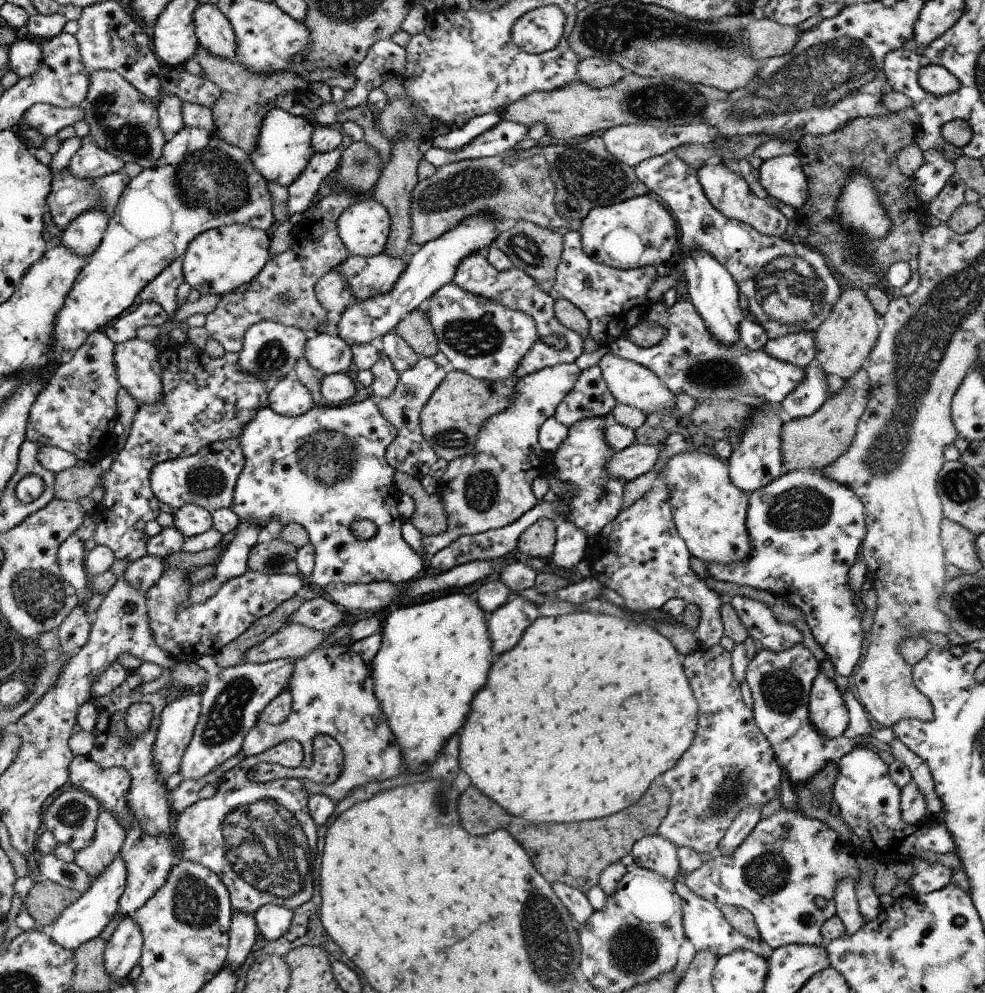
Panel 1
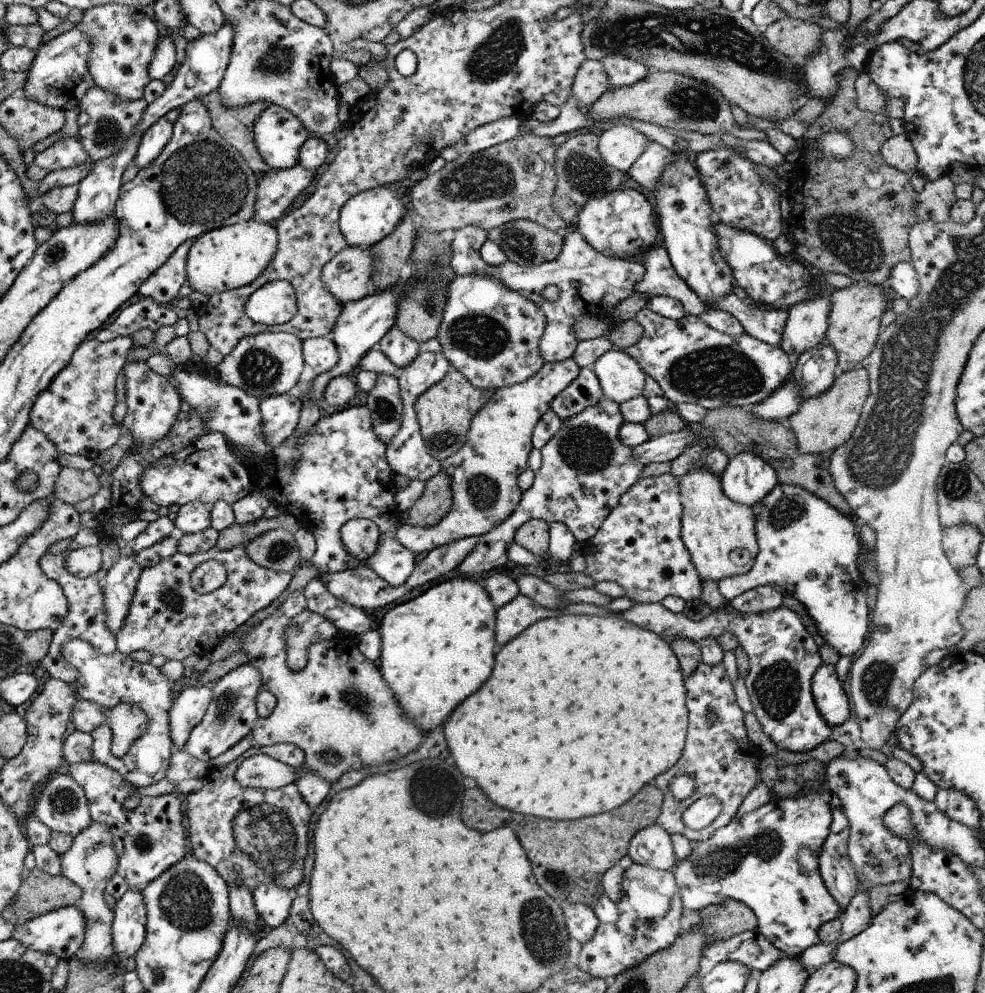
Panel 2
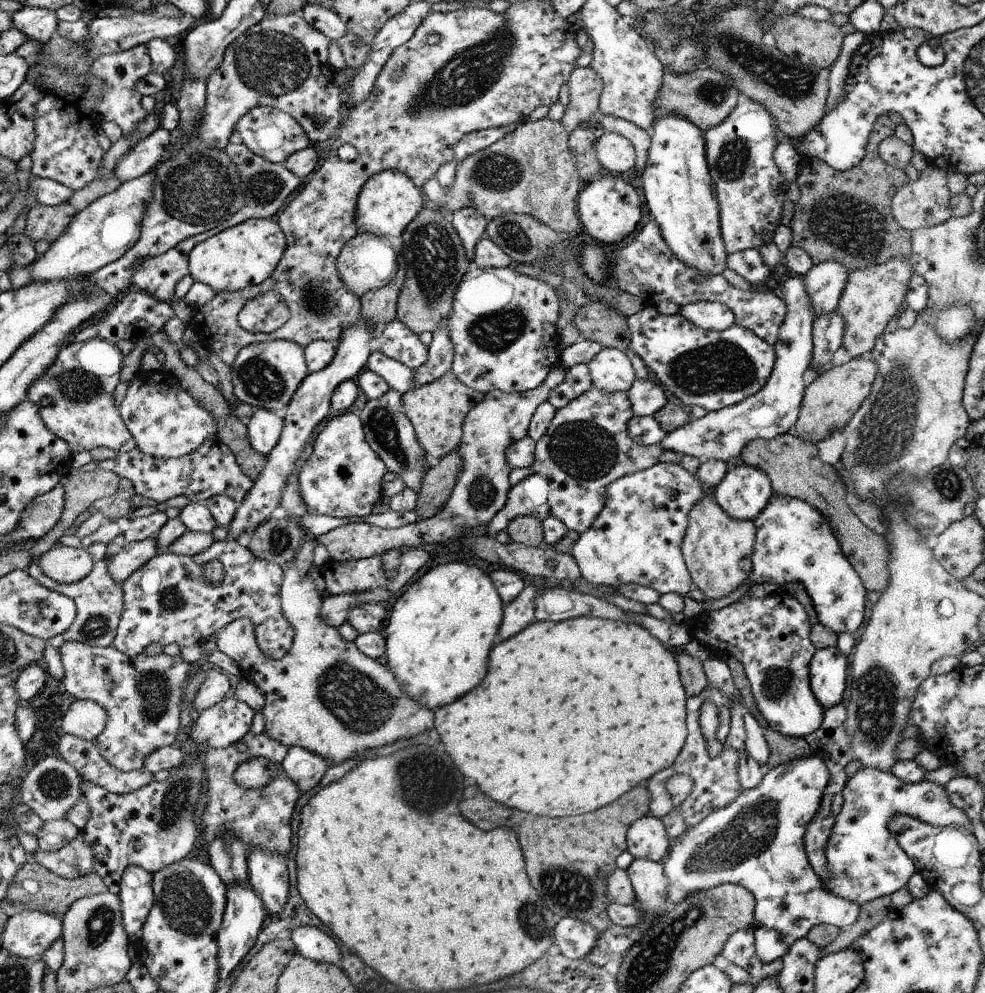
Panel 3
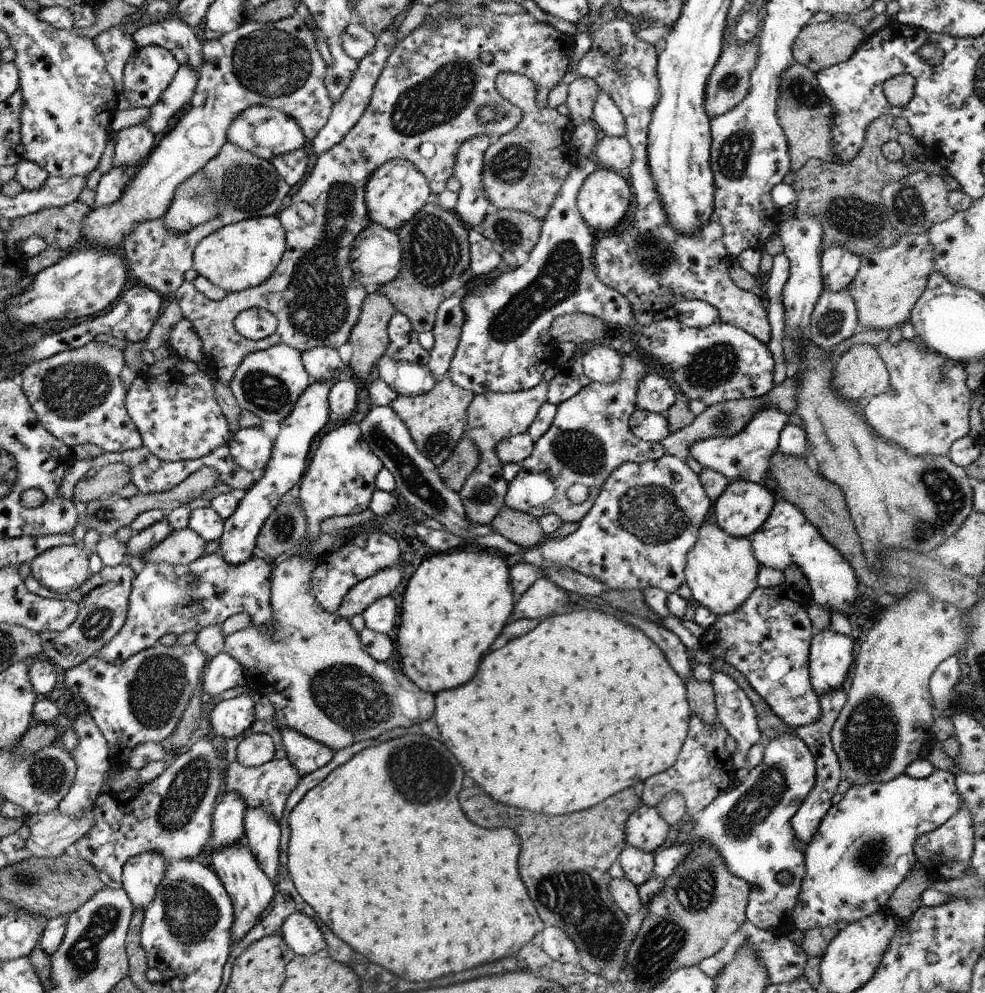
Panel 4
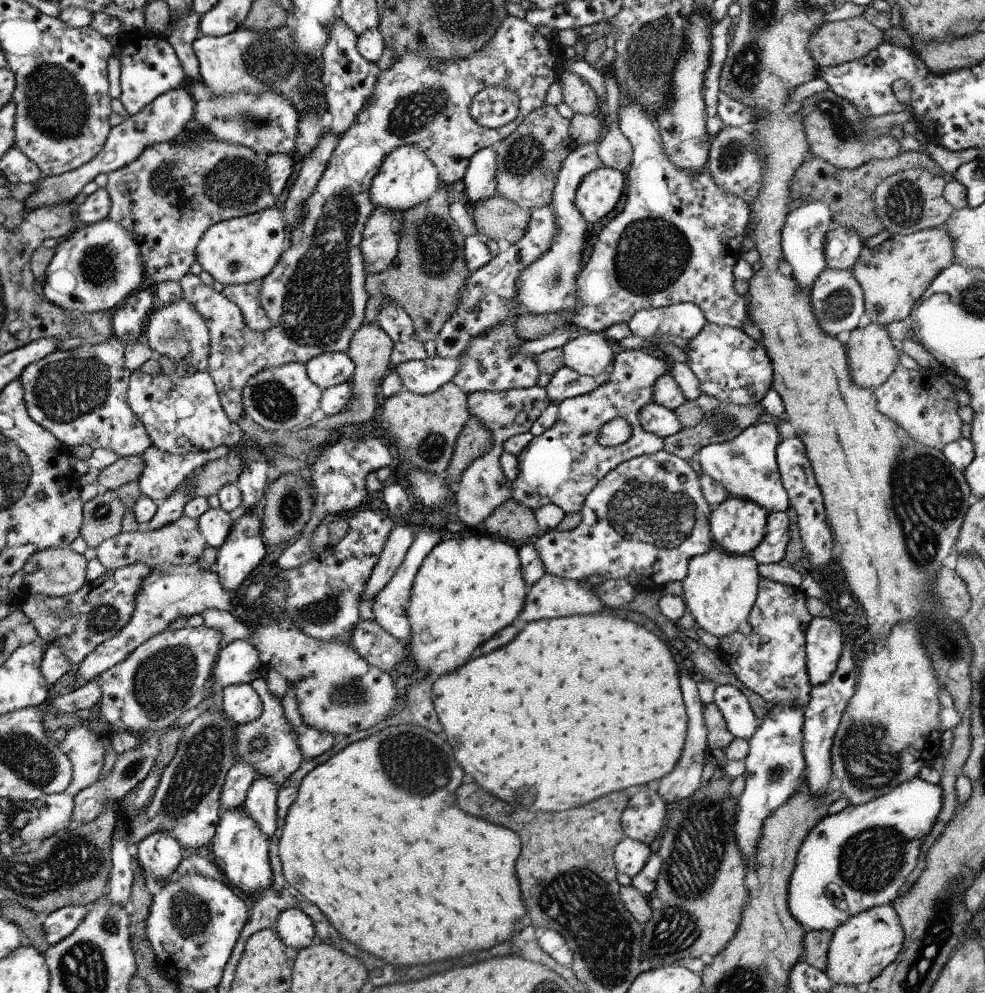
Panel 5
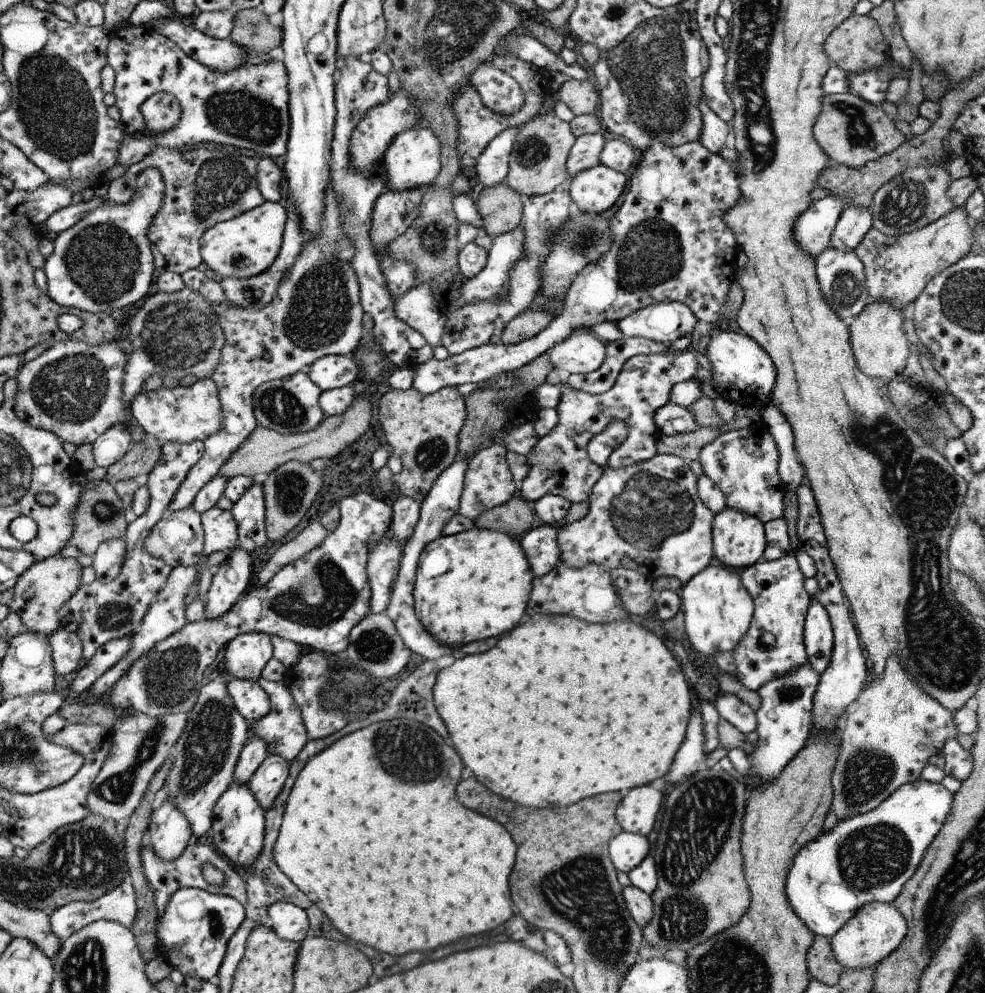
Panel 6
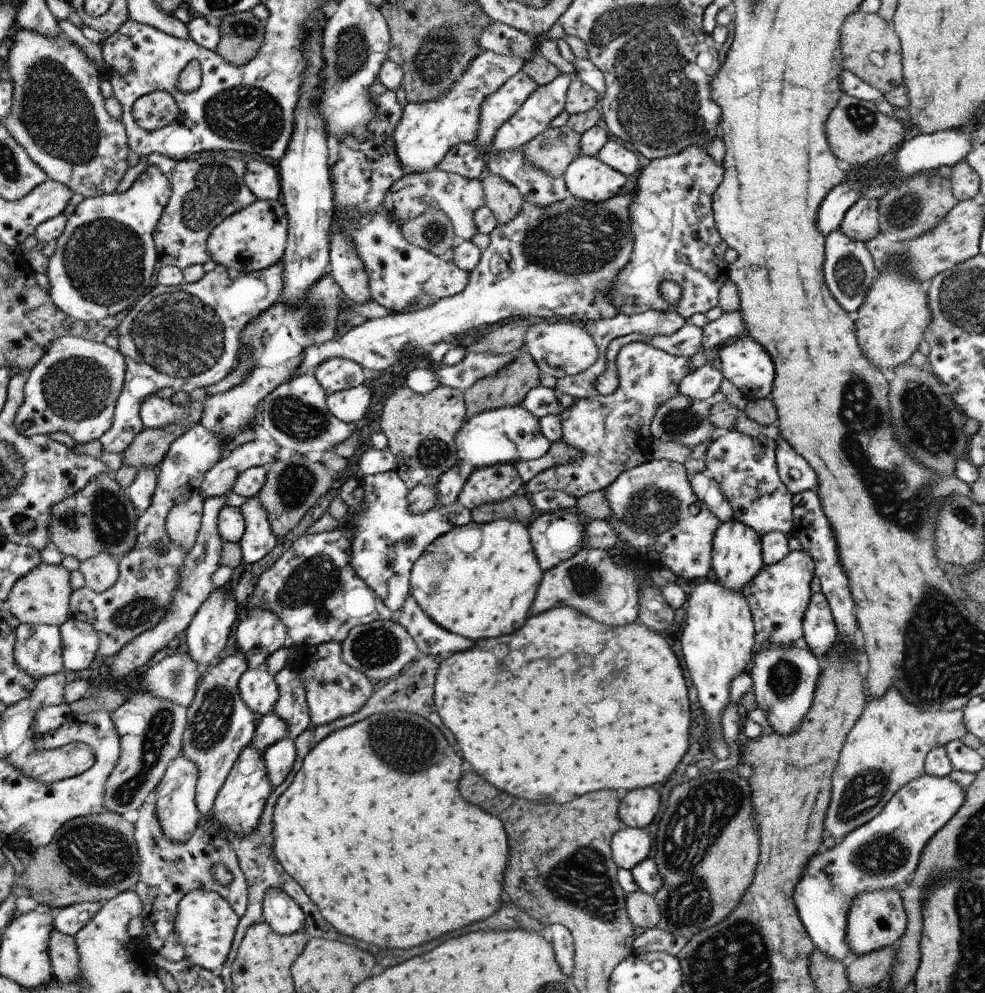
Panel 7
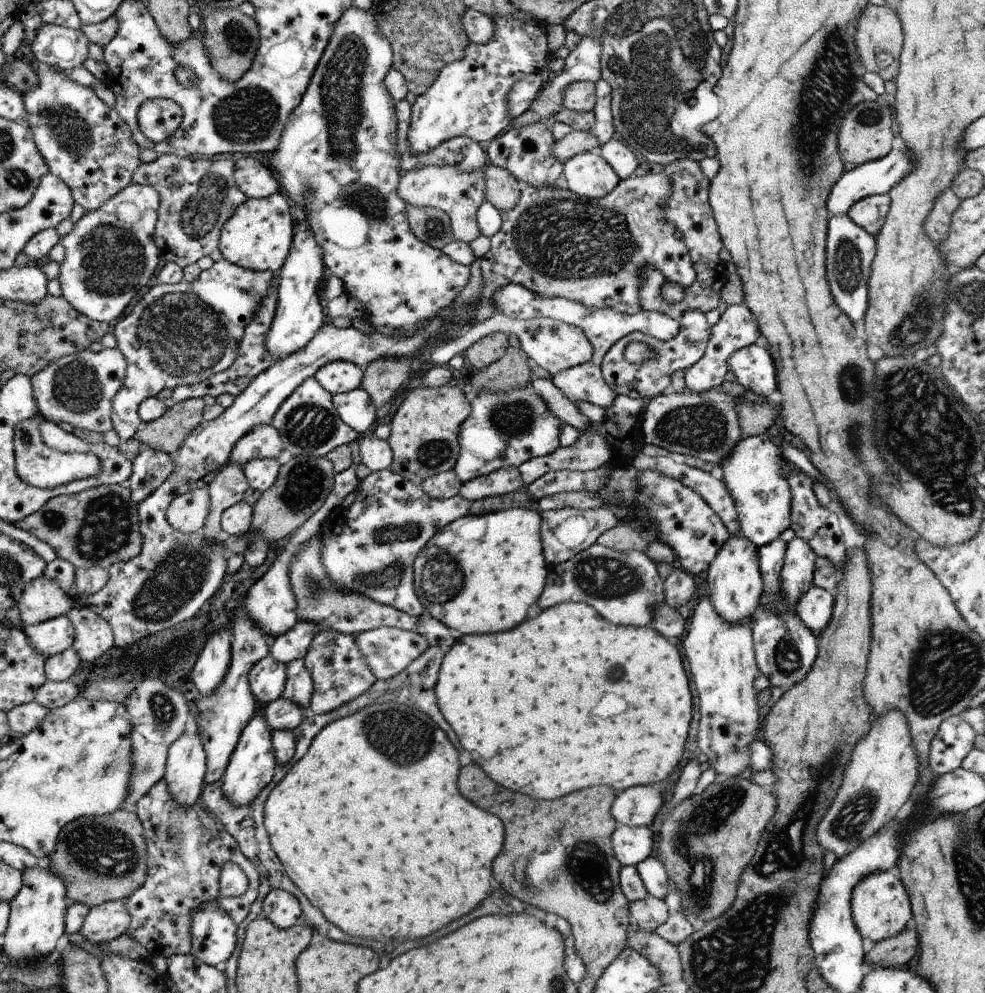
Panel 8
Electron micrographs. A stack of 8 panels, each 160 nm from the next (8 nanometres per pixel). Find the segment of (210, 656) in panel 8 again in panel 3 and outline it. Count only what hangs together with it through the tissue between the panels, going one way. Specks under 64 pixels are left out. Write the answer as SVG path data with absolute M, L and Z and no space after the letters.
M361 319L360 324L357 324L357 322L351 324L350 327L343 330L342 337L338 337L332 362L325 369L308 374L306 380L299 386L298 392L294 394L290 404L284 410L285 428L281 433L280 442L266 456L265 469L260 473L259 479L254 481L254 486L244 502L238 506L235 517L228 526L231 529L227 536L228 539L237 540L244 532L252 533L260 522L265 518L270 518L270 514L279 506L282 492L288 485L288 475L293 471L293 466L299 459L303 446L308 442L308 438L312 436L312 430L330 412L331 396L334 389L345 380L358 379L359 373L366 368L368 357L372 352L370 342L372 342L372 338L379 334L377 331L371 329L371 326Z

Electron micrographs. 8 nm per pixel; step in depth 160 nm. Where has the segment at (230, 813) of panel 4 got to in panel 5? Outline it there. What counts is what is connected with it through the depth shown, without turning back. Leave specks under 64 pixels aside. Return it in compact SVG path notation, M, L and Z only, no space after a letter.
M238 761L228 772L223 786L220 806L223 810L240 809L246 800L250 785L257 779L257 772L250 763Z

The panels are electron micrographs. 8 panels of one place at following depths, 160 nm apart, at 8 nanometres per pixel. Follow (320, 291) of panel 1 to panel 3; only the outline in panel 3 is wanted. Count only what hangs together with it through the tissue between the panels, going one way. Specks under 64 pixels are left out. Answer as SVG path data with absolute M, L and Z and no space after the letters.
M358 233L343 246L335 267L347 289L361 297L371 290L386 286L396 276L398 258L399 247L396 241L370 233Z

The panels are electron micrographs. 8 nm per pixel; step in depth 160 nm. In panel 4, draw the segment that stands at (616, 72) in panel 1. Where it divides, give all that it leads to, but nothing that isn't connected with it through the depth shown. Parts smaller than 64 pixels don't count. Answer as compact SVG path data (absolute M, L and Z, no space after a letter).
M579 76L568 85L567 107L574 128L593 118L593 106L598 98L598 83L586 76Z

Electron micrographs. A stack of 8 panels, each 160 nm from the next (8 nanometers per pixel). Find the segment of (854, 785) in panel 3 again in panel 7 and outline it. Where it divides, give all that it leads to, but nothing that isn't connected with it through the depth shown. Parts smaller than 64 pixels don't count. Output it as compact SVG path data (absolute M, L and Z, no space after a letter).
M922 775L897 790L886 806L871 821L852 830L832 848L822 848L804 865L800 880L793 890L797 913L810 935L815 948L830 958L846 965L853 957L846 942L847 916L852 903L859 894L870 891L892 890L902 882L909 881L917 869L922 851L928 841L956 814L964 804L965 788L952 782L949 777Z

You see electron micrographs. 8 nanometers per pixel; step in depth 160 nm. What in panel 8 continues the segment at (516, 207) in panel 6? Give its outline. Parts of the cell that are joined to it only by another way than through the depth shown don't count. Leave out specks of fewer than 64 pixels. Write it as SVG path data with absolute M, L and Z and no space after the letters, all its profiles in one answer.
M488 163L484 167L487 179L487 200L501 212L512 210L522 196L522 184L508 170Z

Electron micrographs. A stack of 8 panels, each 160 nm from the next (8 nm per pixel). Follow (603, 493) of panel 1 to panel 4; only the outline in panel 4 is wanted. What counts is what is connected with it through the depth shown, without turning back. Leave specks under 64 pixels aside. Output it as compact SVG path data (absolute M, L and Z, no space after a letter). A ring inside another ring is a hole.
M639 353L625 354L624 370L619 380L610 384L591 382L580 389L578 394L557 406L557 411L550 428L534 444L534 450L526 461L522 461L522 470L511 480L505 507L522 511L536 518L557 514L564 523L579 523L592 508L602 485L613 470L626 463L643 463L662 458L666 452L662 443L653 443L639 439L631 429L630 420L638 405L638 386L647 373L646 366L639 362ZM582 484L588 488L589 496L580 504L572 503L568 498L568 488Z

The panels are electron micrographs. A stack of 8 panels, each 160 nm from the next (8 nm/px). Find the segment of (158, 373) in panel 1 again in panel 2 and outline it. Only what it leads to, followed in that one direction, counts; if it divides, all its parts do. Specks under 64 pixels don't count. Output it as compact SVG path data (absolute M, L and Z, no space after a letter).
M146 361L128 362L128 366L124 366L124 377L128 410L122 423L130 430L133 437L132 444L152 446L152 442L158 442L172 432L172 426L176 426L180 410L183 409L183 400L180 399L179 391L176 390L171 379L156 374L152 368L148 368Z

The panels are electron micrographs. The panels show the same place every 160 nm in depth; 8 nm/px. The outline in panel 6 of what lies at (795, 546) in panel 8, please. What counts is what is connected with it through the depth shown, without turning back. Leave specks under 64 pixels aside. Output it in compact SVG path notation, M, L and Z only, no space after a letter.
M792 553L774 561L761 559L739 575L752 596L754 611L751 629L732 654L738 672L736 679L745 688L756 691L762 684L808 663L803 631L811 596L804 588L806 578Z

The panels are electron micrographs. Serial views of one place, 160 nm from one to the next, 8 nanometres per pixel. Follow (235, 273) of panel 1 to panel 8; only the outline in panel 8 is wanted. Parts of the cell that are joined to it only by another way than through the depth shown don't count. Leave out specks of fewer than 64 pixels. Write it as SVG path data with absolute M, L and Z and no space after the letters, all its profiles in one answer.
M282 192L269 198L249 199L236 208L234 215L224 224L219 239L219 250L223 259L231 264L253 271L271 271L276 274L283 269L291 253L294 224L290 208Z

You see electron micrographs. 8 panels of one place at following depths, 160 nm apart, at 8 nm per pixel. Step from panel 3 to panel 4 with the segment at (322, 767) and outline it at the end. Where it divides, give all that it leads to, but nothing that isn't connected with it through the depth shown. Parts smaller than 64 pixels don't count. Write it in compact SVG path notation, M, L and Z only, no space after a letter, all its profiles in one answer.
M282 729L281 734L287 759L301 777L326 766L332 760L334 753L327 746L304 736L300 731Z

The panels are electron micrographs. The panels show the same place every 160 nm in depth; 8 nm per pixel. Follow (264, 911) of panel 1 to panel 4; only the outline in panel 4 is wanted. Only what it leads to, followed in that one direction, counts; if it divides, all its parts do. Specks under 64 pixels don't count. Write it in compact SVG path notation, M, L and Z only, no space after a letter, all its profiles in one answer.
M246 809L244 817L245 840L251 853L259 861L273 883L279 878L279 854L281 845L281 828L279 822L264 809Z

